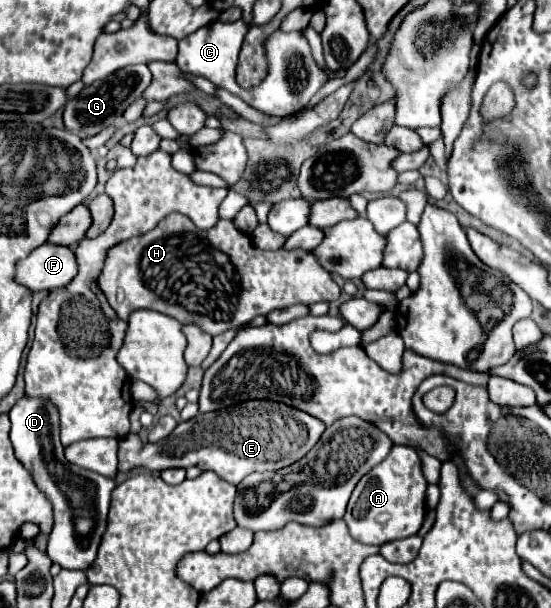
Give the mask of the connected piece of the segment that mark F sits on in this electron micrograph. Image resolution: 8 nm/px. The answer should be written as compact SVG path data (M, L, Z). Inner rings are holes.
M44 243L34 249L16 267L18 283L30 287L30 291L44 291L66 287L78 273L78 263L72 247Z

